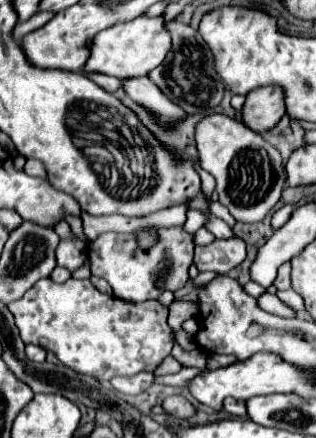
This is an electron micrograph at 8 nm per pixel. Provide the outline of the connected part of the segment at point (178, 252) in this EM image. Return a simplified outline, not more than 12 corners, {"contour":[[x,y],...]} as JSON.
{"contour":[[157,229],[103,233],[87,249],[91,273],[123,301],[157,299],[189,279],[193,235]]}

